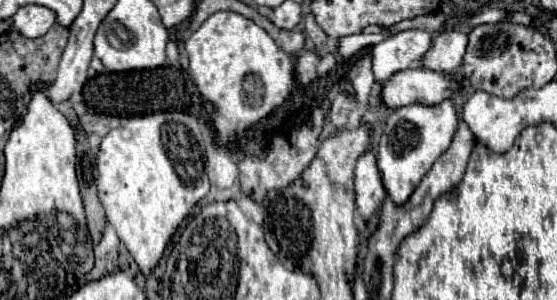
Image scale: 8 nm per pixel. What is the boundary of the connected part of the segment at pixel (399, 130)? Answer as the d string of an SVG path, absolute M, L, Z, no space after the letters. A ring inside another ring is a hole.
M444 99L438 105L406 105L398 107L384 125L378 143L378 167L382 173L384 187L394 203L402 205L412 191L418 187L422 177L432 169L436 159L450 147L458 127L458 115L452 99Z

